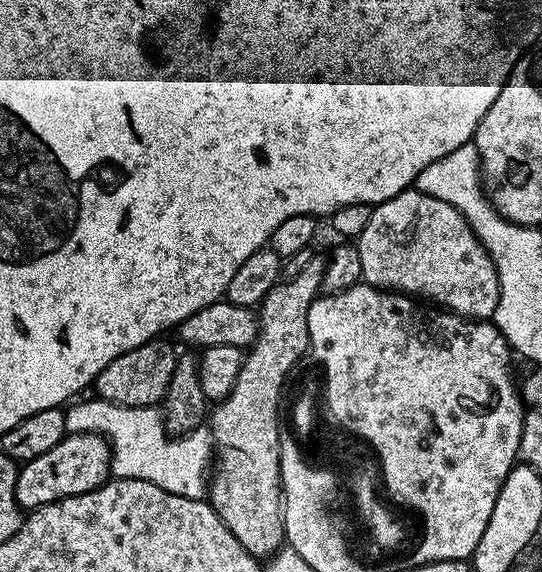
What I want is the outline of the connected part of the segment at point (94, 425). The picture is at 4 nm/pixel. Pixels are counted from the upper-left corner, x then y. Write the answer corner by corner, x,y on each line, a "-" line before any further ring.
77,400
67,406
66,427
68,433
96,433
108,438
112,446
113,478
142,479
183,497
200,499
205,496
206,478
214,461
212,435
207,428
201,427
173,439
164,428
159,408
122,407
109,401
91,400

